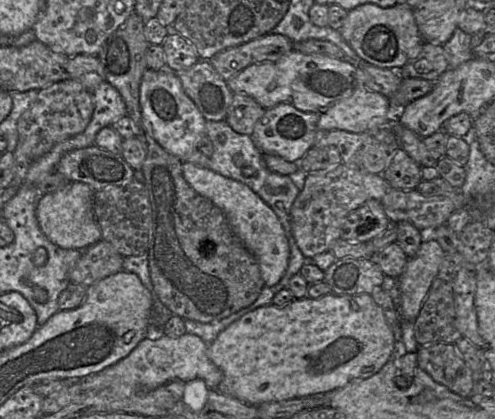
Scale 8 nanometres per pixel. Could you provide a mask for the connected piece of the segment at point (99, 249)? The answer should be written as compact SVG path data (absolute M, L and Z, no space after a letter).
M101 239L86 249L78 250L82 251L82 256L70 272L71 284L80 284L87 288L93 283L123 270L124 257L116 251L111 243L105 240Z

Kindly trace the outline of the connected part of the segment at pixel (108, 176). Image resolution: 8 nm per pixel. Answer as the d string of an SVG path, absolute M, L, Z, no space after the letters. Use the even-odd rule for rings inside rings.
M96 145L66 153L55 172L68 181L87 184L95 192L110 186L126 185L134 179L133 168L121 155Z

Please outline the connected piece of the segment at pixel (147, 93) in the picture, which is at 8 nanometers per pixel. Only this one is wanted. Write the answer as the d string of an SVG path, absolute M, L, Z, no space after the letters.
M169 67L147 69L140 83L139 104L143 123L150 135L169 153L182 159L189 157L199 140L206 135L206 119L184 92L177 74Z

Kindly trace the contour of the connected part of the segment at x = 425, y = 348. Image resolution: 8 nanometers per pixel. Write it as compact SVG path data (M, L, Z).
M422 344L418 346L417 361L417 366L450 391L461 396L474 395L474 371L467 366L454 344Z

